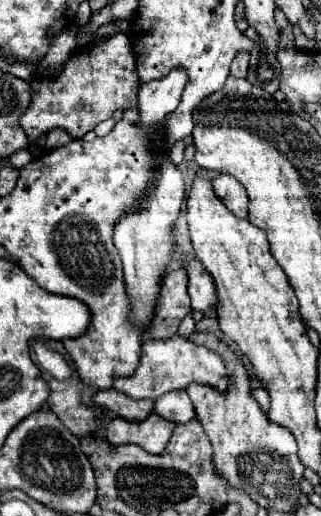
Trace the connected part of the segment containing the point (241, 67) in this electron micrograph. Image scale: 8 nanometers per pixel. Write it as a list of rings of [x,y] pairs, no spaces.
[[[242,52],[240,56],[234,58],[232,68],[230,68],[230,74],[232,74],[234,78],[246,78],[246,72],[248,72],[248,54]]]

